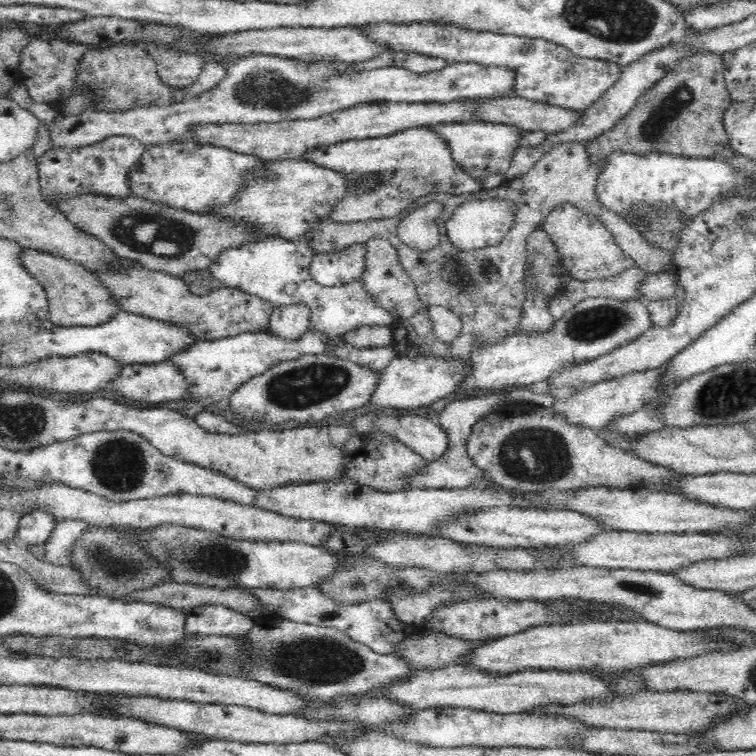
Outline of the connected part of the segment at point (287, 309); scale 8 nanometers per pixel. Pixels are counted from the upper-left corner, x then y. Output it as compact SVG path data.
M304 302L273 308L270 333L280 337L300 338L311 329L313 312Z

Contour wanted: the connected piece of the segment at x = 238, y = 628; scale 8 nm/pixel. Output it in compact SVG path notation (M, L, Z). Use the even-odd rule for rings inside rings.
M202 604L185 613L187 636L244 637L255 620L226 604Z

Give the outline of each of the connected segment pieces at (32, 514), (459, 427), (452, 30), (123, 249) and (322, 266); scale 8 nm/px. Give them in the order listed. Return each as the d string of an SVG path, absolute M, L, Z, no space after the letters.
M42 508L27 512L20 521L18 538L26 547L32 544L45 544L54 530L54 524L56 519Z
M503 389L491 392L485 392L481 395L471 397L460 397L459 399L450 402L442 412L440 412L438 418L438 424L444 429L446 435L448 435L448 448L445 449L444 454L438 458L438 460L429 461L427 471L424 471L422 475L415 476L416 489L428 489L428 488L440 488L440 489L452 489L452 488L468 488L473 477L478 472L481 472L467 451L467 438L474 425L478 420L485 418L488 414L507 407L515 407L518 403L506 402L504 394L506 391Z
M372 22L354 25L370 43L381 50L402 52L406 55L426 55L446 59L449 63L476 62L484 66L504 66L515 70L518 97L582 112L592 102L613 86L620 76L620 67L612 62L582 59L573 55L566 47L544 39L525 36L502 35L490 31L460 28L452 24L428 22Z
M61 193L48 200L50 206L60 211L76 227L108 245L117 256L143 265L146 269L166 272L180 277L184 274L208 269L216 256L226 248L259 240L248 230L219 222L211 216L193 213L182 208L172 208L136 195L108 196L106 193Z
M366 243L350 244L346 248L328 254L314 254L310 275L321 286L346 286L362 283L366 270Z

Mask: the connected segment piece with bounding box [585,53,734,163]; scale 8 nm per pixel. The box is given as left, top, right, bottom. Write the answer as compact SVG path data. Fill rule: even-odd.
M719 53L682 59L654 88L638 98L634 108L616 126L585 142L589 158L596 163L620 153L714 158L731 144L723 120L734 100L725 83L725 67L725 55Z

